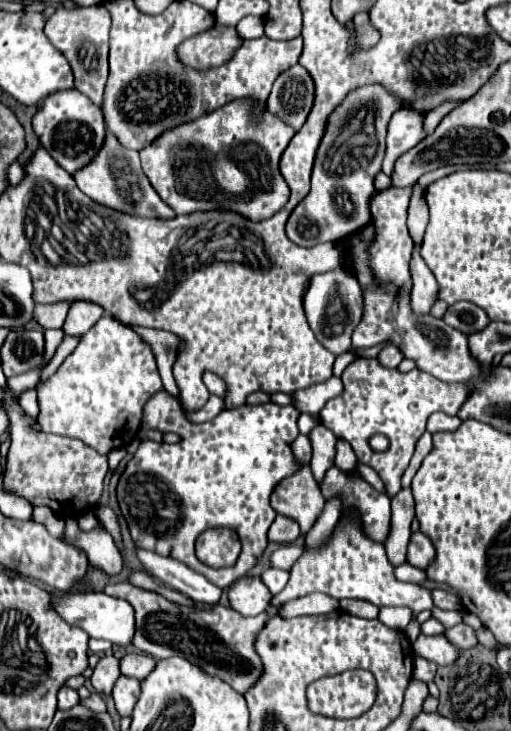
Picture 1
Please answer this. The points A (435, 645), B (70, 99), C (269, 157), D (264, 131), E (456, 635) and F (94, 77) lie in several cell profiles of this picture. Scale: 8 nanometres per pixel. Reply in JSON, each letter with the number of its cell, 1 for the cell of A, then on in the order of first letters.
{"A":1,"B":2,"C":3,"D":3,"E":4,"F":5}

